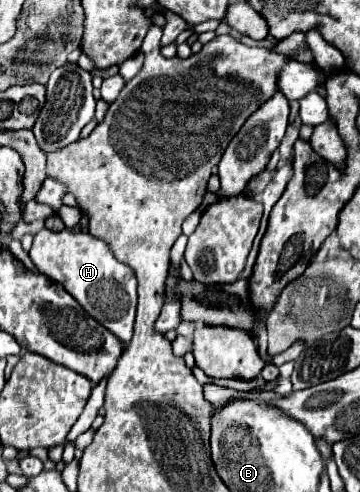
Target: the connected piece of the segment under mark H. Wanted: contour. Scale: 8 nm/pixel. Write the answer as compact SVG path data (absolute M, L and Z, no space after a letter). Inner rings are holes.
M41 229L33 239L29 255L43 275L61 283L81 307L105 325L105 329L109 329L119 341L131 341L137 309L137 279L131 267L113 257L105 241L95 239L89 233L71 233L69 229L63 229L61 233Z

